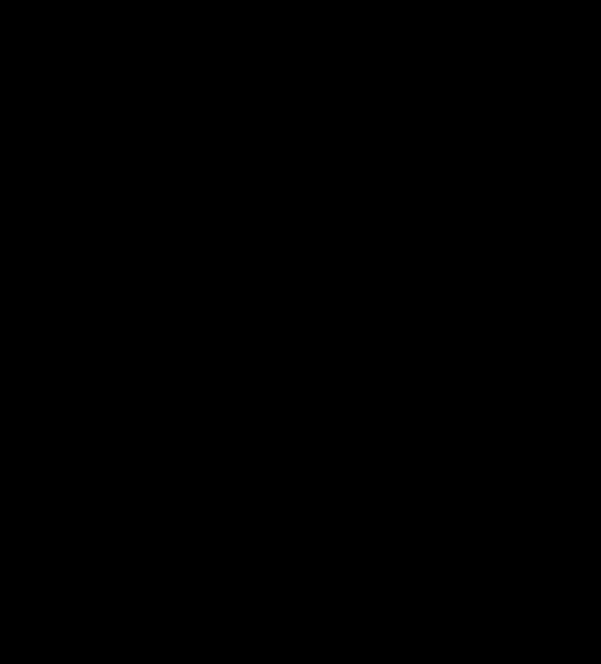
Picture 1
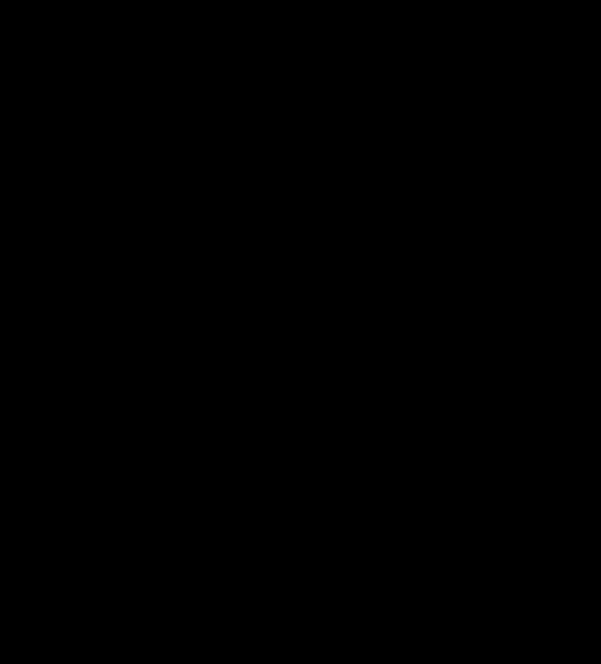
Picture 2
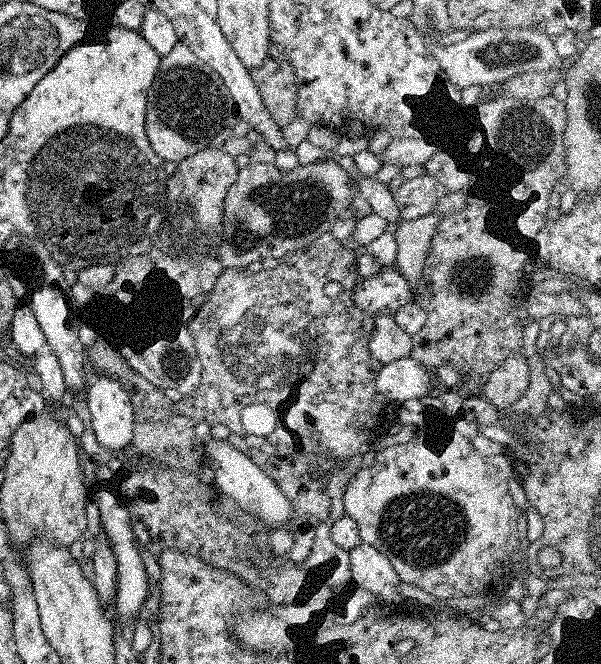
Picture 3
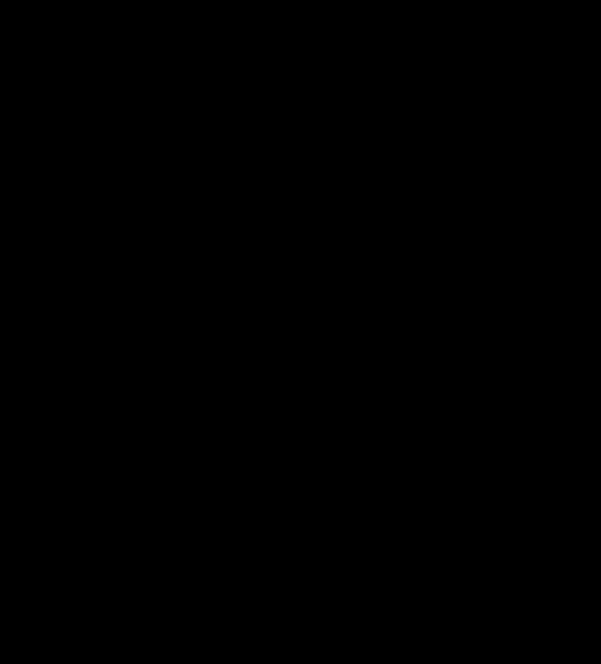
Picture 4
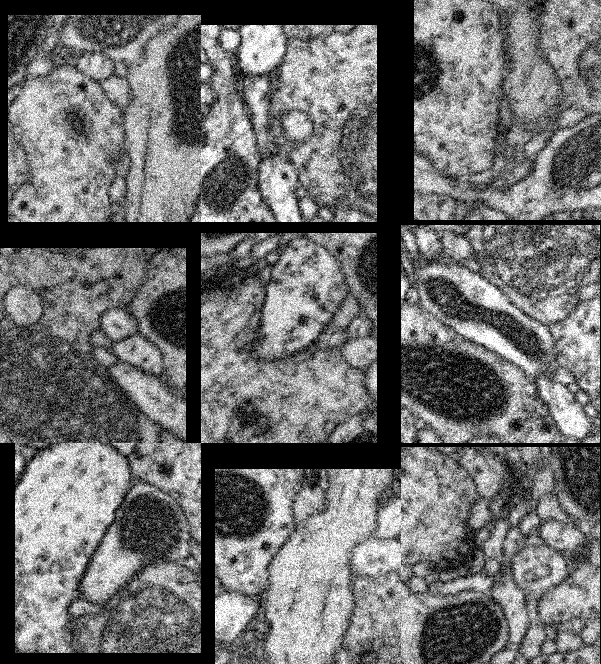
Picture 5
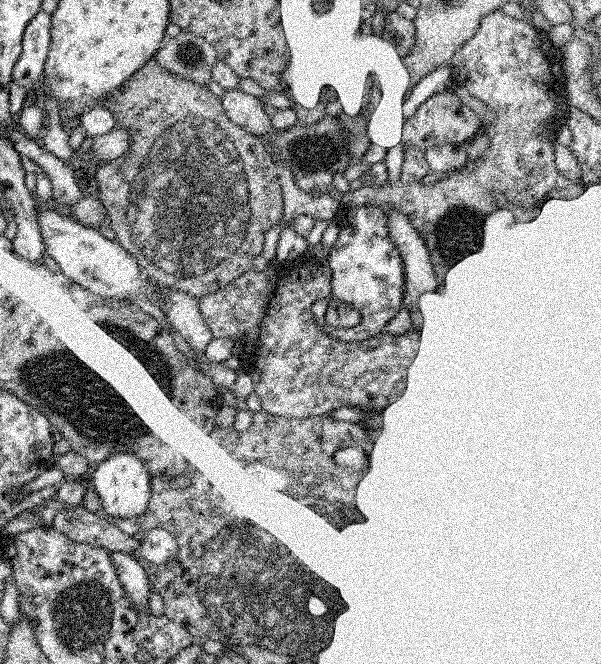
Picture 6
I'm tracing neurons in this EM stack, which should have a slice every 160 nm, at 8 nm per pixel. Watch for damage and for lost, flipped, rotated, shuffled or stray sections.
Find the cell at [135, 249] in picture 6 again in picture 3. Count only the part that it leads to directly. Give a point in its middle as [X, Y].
[185, 259]

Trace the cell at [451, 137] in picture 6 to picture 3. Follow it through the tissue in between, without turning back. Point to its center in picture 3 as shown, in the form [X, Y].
[449, 168]

